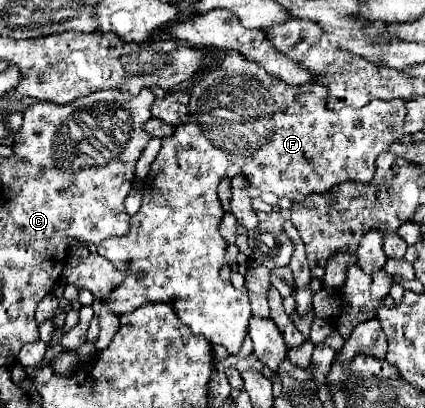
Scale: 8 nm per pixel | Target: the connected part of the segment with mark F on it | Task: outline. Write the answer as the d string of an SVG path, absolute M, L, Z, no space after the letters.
M227 50L221 56L221 62L215 70L207 72L191 90L191 100L189 100L189 120L185 124L175 126L173 136L161 138L161 150L159 156L155 158L155 162L151 164L151 172L147 174L145 182L143 182L143 204L141 210L137 214L131 216L131 232L119 238L107 238L105 242L101 242L97 246L97 252L105 258L109 258L109 262L113 262L113 266L117 266L117 270L121 270L121 274L125 276L125 280L103 300L107 310L121 316L121 314L129 314L133 310L137 310L143 304L149 302L165 302L171 304L175 314L179 316L179 320L183 320L193 334L203 334L211 344L221 344L229 350L229 354L237 354L243 346L243 338L247 332L247 324L251 318L251 306L249 306L249 294L247 288L233 288L231 282L223 282L219 276L221 266L225 264L225 246L227 242L223 240L223 236L219 234L219 220L223 216L223 208L217 196L217 184L221 180L221 176L225 174L225 170L229 168L229 164L237 164L245 170L245 176L251 180L251 184L255 188L259 188L261 192L273 192L279 198L285 196L291 202L301 202L303 198L307 198L309 194L323 194L329 192L333 186L341 184L341 182L371 182L373 174L375 174L375 160L381 152L389 150L389 144L393 140L399 140L405 136L403 130L403 120L405 120L405 102L403 100L373 100L363 108L345 108L345 110L329 110L325 106L325 90L321 90L321 86L317 86L315 82L307 82L307 84L299 84L299 86L291 86L281 82L279 78L273 78L269 74L265 74L265 70L261 70L261 66L257 66L257 62L249 62L247 58L241 58L241 54Z

